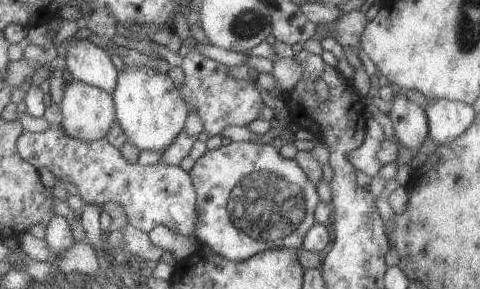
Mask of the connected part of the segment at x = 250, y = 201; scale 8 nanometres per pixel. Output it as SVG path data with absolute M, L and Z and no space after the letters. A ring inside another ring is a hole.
M233 141L206 151L195 161L192 170L197 200L194 238L203 246L233 262L241 262L254 254L269 249L302 249L306 232L316 223L314 212L320 201L316 184L305 174L294 159L284 158L268 143L258 145L251 141Z

